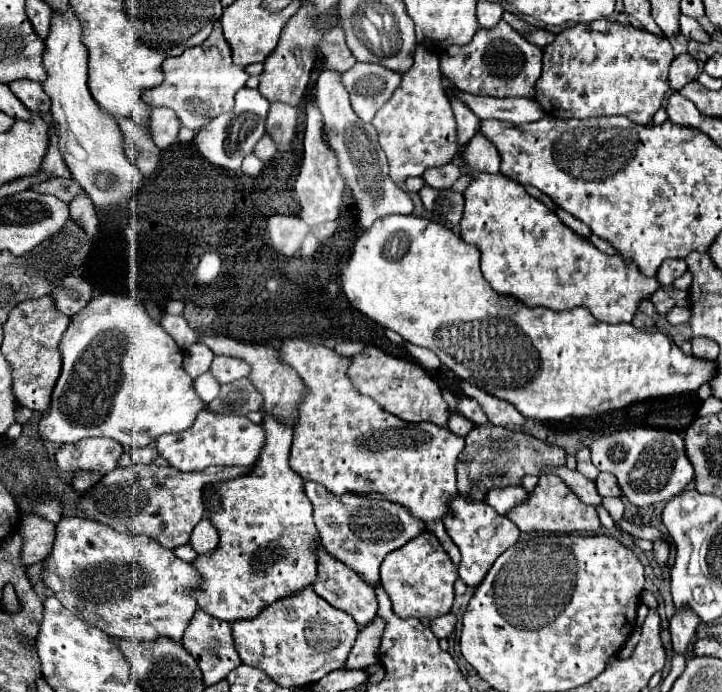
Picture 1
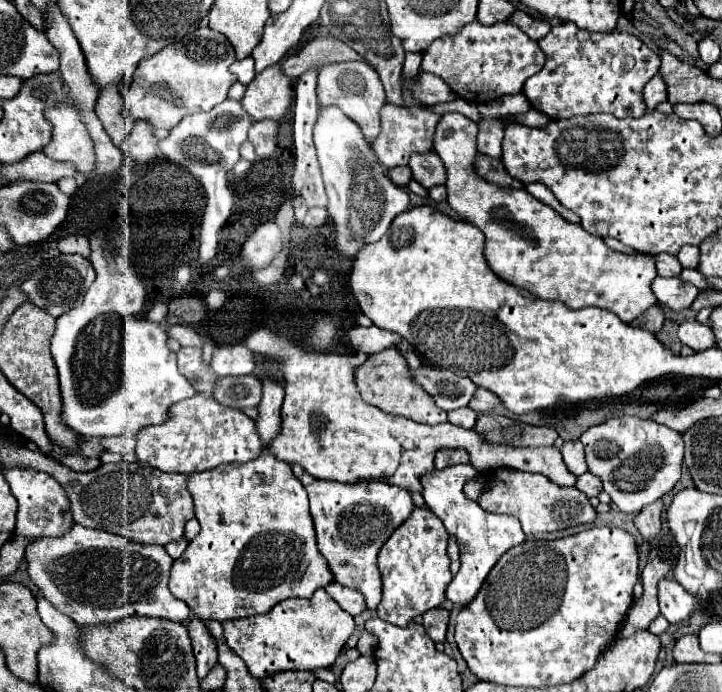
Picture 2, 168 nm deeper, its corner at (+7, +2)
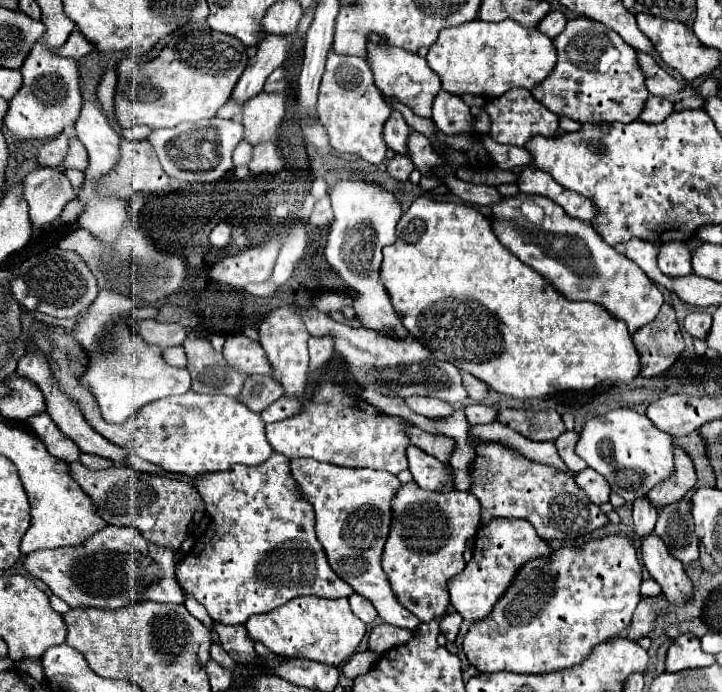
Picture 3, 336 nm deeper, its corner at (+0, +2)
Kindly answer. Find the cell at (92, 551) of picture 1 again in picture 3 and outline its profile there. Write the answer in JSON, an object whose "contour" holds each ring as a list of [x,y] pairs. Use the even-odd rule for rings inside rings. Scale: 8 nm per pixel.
{"contour":[[[110,527],[96,531],[78,547],[40,549],[26,557],[24,569],[42,579],[54,595],[64,599],[70,609],[122,609],[136,601],[158,601],[182,605],[186,595],[176,583],[174,551],[146,541],[138,529]]]}

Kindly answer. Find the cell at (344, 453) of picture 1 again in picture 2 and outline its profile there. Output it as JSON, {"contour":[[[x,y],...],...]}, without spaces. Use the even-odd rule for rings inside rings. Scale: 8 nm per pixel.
{"contour":[[[267,329],[253,331],[245,345],[255,351],[263,353],[267,357],[273,357],[283,363],[283,377],[285,377],[285,401],[281,409],[281,431],[279,435],[269,443],[269,451],[285,463],[299,463],[305,467],[307,473],[311,473],[317,479],[331,479],[331,481],[343,481],[343,483],[355,483],[355,481],[385,481],[391,485],[399,485],[403,489],[415,489],[421,491],[419,477],[433,469],[433,457],[437,449],[443,447],[463,447],[470,456],[470,463],[478,472],[490,471],[497,467],[511,467],[519,471],[529,473],[541,473],[549,477],[553,483],[561,487],[573,487],[577,477],[565,467],[561,459],[561,451],[557,447],[505,447],[489,443],[483,435],[477,435],[473,429],[461,429],[451,423],[441,425],[423,425],[409,421],[405,417],[389,415],[377,409],[375,405],[369,405],[361,399],[357,385],[355,385],[355,367],[363,365],[367,361],[365,353],[355,355],[337,355],[337,353],[317,353],[317,351],[305,351],[299,345],[293,343],[291,337],[271,333]]]}

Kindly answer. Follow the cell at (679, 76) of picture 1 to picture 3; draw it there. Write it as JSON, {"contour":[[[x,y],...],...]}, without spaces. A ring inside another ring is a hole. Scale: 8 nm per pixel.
{"contour":[[[650,95],[648,101],[646,101],[646,105],[644,105],[644,111],[642,111],[642,117],[640,119],[646,121],[646,123],[660,123],[672,111],[674,111],[672,101],[662,99],[662,97],[656,97],[656,95]]]}

